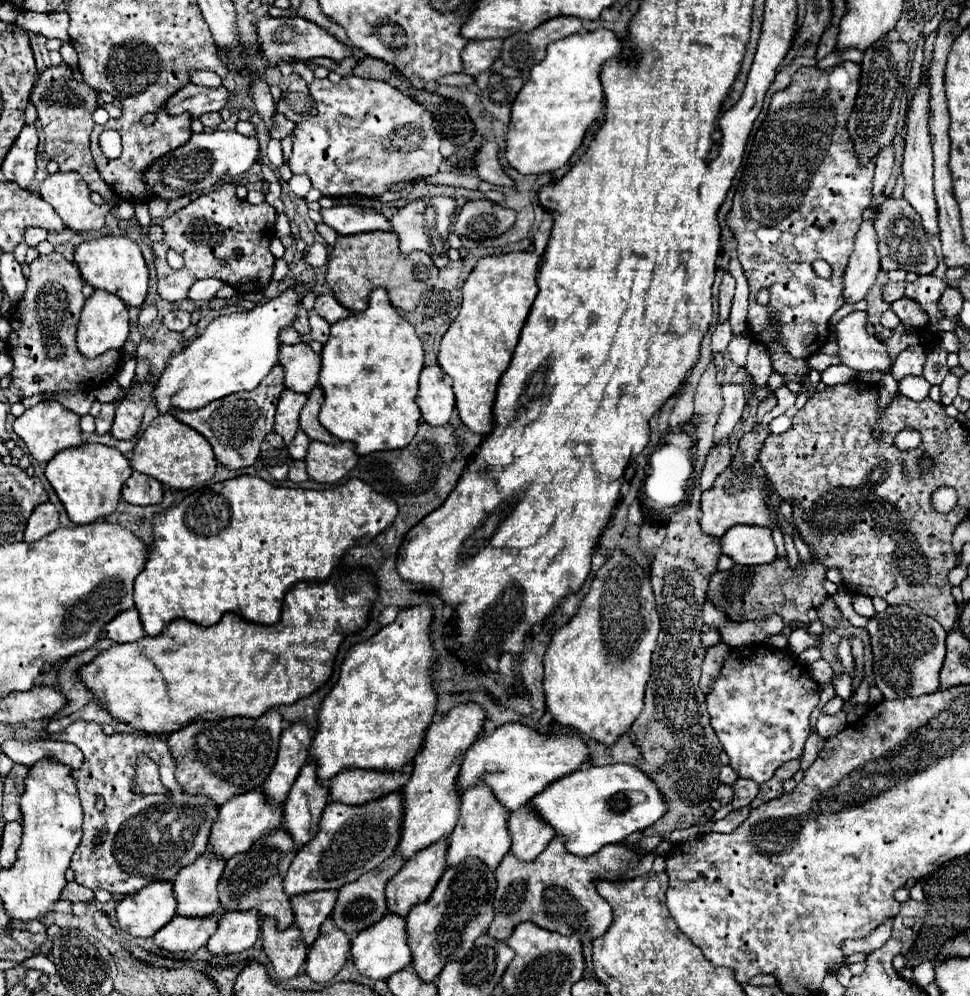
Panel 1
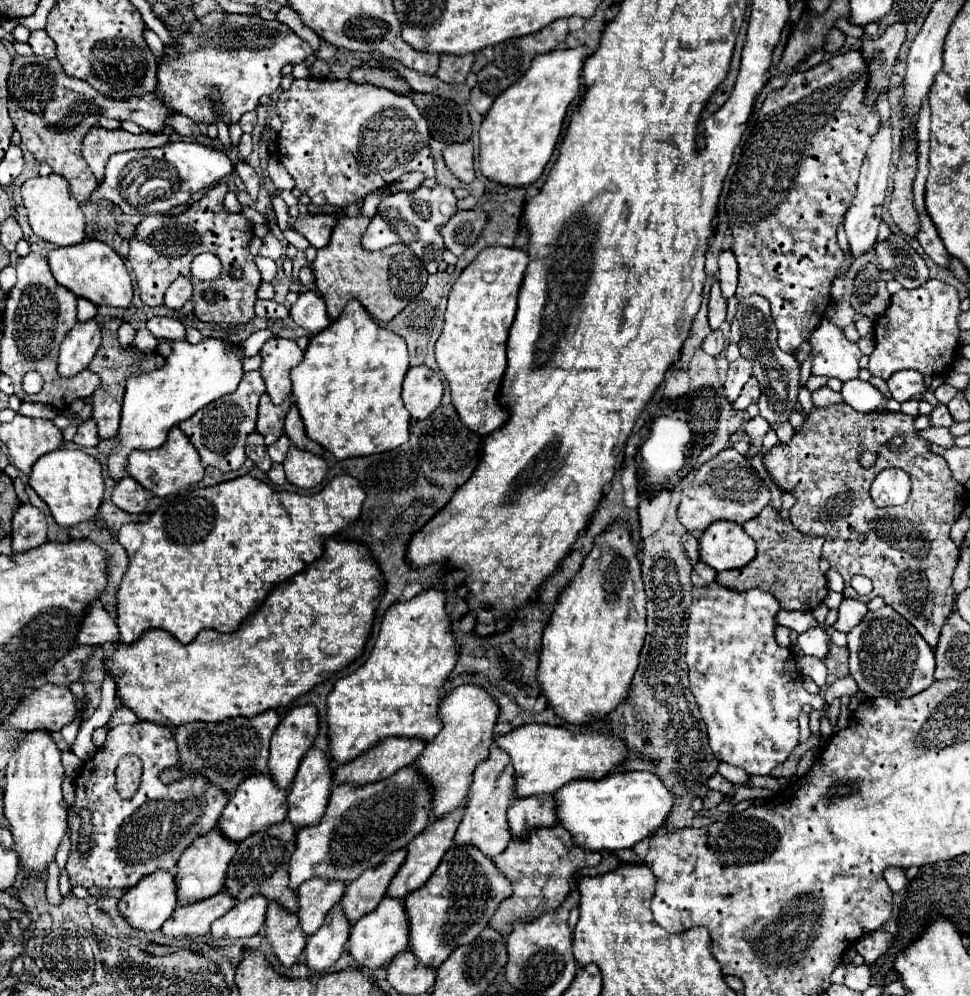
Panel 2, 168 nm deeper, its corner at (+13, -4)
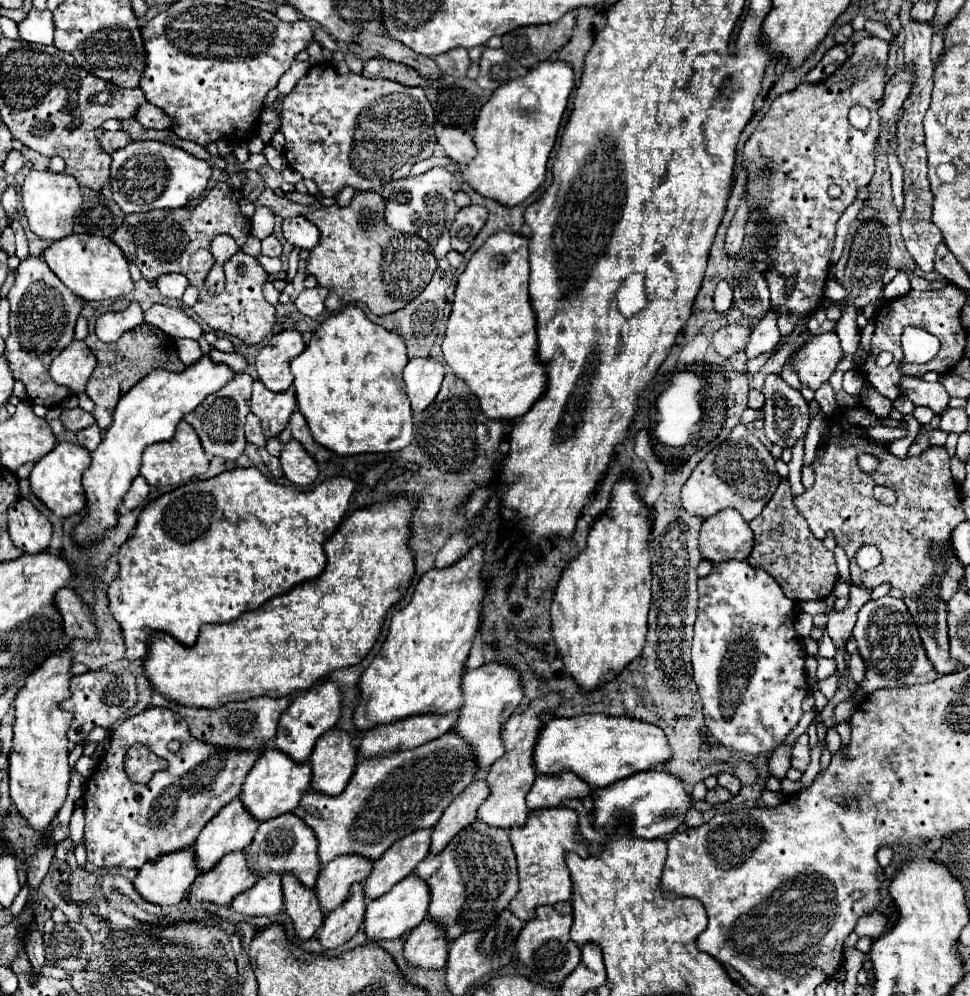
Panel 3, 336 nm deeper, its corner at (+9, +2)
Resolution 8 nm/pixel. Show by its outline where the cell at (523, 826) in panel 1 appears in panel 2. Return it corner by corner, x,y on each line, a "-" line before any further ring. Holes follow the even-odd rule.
526,796
514,800
508,810
508,824
514,838
526,838
532,828
554,826
558,816
554,816
554,802
550,796

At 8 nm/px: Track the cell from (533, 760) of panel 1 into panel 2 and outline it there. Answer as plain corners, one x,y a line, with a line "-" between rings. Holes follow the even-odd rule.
524,724
506,736
498,736
496,744
512,758
518,798
554,794
570,780
600,780
612,774
628,758
628,748
622,738
600,730
574,732
550,724

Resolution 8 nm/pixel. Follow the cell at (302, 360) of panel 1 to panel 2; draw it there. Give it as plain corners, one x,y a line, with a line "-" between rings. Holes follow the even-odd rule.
270,338
262,350
260,374
266,384
266,394
274,404
282,404
292,390
290,370
302,360
302,350
294,340
288,338

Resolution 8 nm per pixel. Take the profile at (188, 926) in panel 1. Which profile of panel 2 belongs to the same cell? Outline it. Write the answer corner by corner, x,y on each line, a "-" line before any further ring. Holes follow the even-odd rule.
222,888
218,894
212,898
200,900
198,904
186,904
186,906
176,906
172,912
174,918
168,918
162,926
162,932
168,938
180,936
180,934
194,934
202,936
210,930
210,924
224,916
230,908
236,906
236,900
230,900
230,892

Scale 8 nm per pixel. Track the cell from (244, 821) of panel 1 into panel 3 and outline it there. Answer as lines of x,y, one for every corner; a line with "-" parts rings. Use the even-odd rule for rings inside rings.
270,748
266,750
266,754
260,754
258,762
248,772
240,792
240,802
244,804
246,812
252,818
262,822
280,816
284,812
292,812
308,788
310,788
310,764
296,764
280,750

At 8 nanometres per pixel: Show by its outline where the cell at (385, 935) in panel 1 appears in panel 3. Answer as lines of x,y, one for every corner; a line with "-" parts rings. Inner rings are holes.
410,874
410,878
404,878
386,894
386,898
378,898
378,902
368,902
366,916
364,916
364,932
368,940
380,942
380,940
394,940
406,936
406,932
412,932
420,922
426,920
426,910
430,904
430,894
426,890
426,882
420,882

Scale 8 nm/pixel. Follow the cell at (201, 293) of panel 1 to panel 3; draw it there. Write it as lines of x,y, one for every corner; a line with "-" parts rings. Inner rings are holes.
166,274
166,276
158,278
156,286
158,286
158,290
160,290
162,296
180,300
182,294
184,294
184,290
190,286
190,282
188,282
188,278
184,274

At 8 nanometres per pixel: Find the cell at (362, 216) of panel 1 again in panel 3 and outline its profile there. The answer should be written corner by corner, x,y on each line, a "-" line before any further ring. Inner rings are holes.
294,216
294,218
286,218
282,222
282,232
284,238
292,244
292,246
300,246
300,248
308,248
312,250
318,242
320,242
320,232
316,230
316,226
304,218
304,216

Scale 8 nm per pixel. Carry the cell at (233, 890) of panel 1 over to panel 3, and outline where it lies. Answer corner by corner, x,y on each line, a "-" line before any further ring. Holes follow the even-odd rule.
292,812
276,816
272,820
260,822
256,836
252,844
246,850
246,862
248,868
254,876
264,876
266,872
276,872
276,874
292,874
300,880
302,886
314,888
316,876
318,876
318,854
316,854
318,844
314,842
314,834
310,834
310,828

